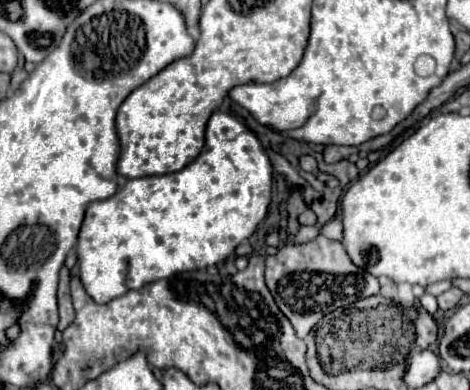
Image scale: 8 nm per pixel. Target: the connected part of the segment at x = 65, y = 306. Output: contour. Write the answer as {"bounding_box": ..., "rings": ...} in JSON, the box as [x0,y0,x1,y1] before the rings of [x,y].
{"bounding_box":[58,267,74,331],"rings":[[[62,267],[60,271],[60,283],[58,283],[58,311],[60,311],[60,331],[64,331],[74,321],[74,307],[70,301],[70,271]]]}

